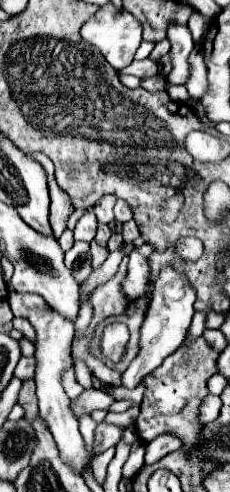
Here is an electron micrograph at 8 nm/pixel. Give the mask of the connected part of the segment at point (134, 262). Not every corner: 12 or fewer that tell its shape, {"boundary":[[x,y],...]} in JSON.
{"boundary":[[132,248],[124,294],[140,298],[150,286],[150,262]]}

